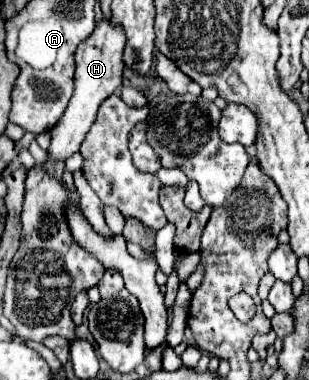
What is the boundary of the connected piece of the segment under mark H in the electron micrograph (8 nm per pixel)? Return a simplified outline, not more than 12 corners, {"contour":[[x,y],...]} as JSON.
{"contour":[[103,17],[75,51],[75,91],[49,159],[79,151],[123,81],[125,31]]}

